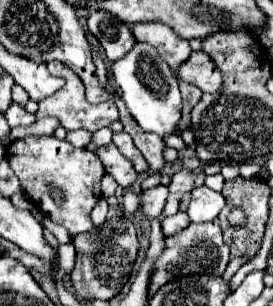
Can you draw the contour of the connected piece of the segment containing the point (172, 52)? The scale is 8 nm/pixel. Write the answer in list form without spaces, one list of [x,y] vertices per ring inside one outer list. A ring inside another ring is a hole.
[[[160,22],[138,23],[133,26],[132,33],[140,43],[152,45],[172,71],[176,71],[176,67],[182,65],[192,53],[186,39],[174,35],[170,27]]]

